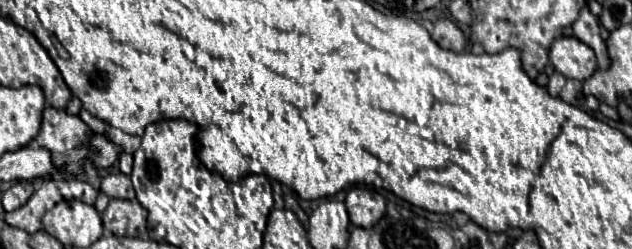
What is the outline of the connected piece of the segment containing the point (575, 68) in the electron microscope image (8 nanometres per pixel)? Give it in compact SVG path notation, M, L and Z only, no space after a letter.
M575 37L555 39L551 45L549 57L555 71L565 75L567 79L585 81L597 69L597 59L595 59L593 49Z

